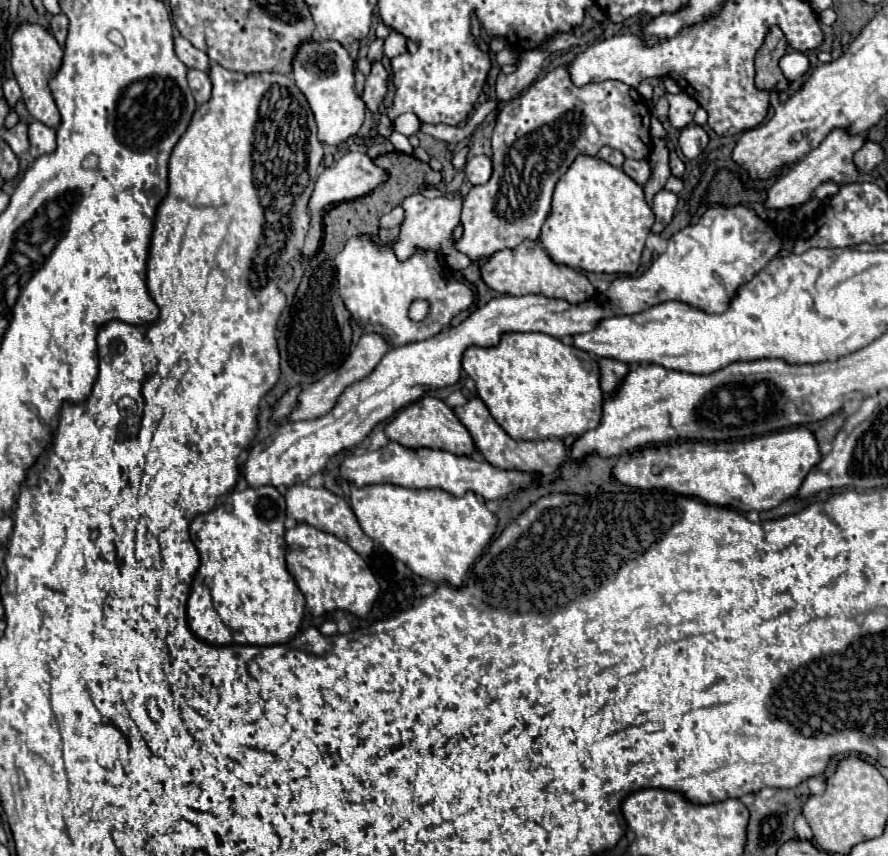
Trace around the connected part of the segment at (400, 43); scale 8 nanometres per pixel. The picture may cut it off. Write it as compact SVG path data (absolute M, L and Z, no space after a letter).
M390 32L390 36L384 40L384 54L388 58L394 58L402 52L406 52L406 38L398 32Z

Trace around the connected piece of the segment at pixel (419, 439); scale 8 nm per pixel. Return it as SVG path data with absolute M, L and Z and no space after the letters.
M426 396L410 406L402 408L394 420L386 426L386 434L390 440L408 446L408 448L430 448L430 450L446 450L456 456L472 456L476 452L476 444L466 430L466 426L458 420L454 410L444 404L440 398Z

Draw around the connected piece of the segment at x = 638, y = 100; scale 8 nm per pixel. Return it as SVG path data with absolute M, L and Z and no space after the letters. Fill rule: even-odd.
M558 66L552 72L534 80L524 92L516 98L508 100L498 118L492 132L492 178L484 186L474 186L470 194L464 198L462 208L462 224L464 236L458 242L456 250L464 252L472 260L482 256L492 256L504 248L516 248L524 240L538 240L540 228L550 216L550 202L556 182L562 174L572 166L576 156L596 156L602 146L610 146L620 150L626 158L648 160L652 152L652 136L650 136L650 110L646 100L638 94L634 86L628 86L620 80L604 80L592 82L586 86L576 86L570 80L568 68ZM593 126L598 130L598 138L589 138L587 128Z

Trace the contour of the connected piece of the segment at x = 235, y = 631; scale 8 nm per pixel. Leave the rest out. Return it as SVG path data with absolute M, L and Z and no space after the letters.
M274 486L232 490L214 510L194 518L190 536L200 554L200 568L186 614L196 638L212 646L272 646L296 636L304 614L304 594L286 568L284 518L286 502Z

